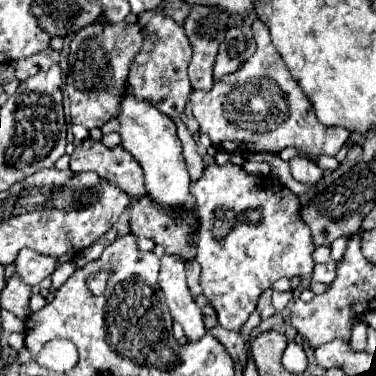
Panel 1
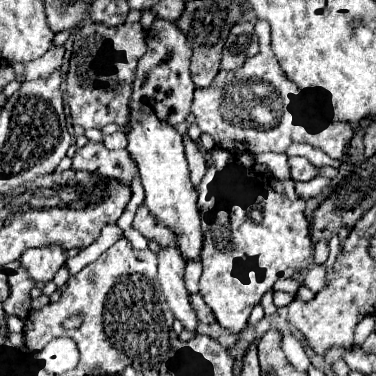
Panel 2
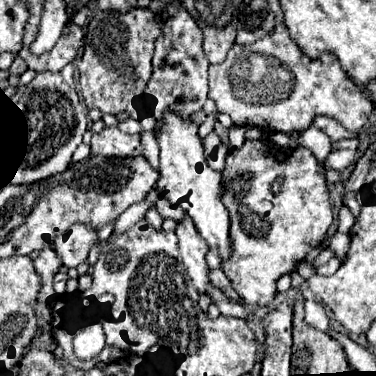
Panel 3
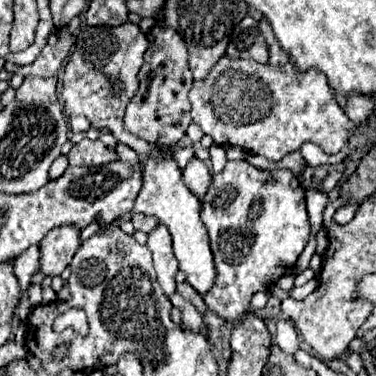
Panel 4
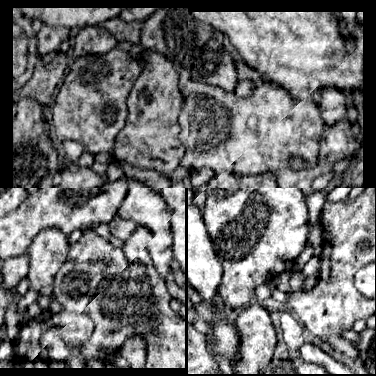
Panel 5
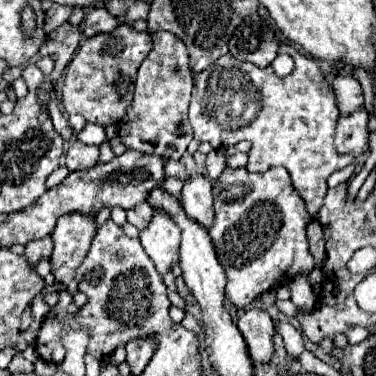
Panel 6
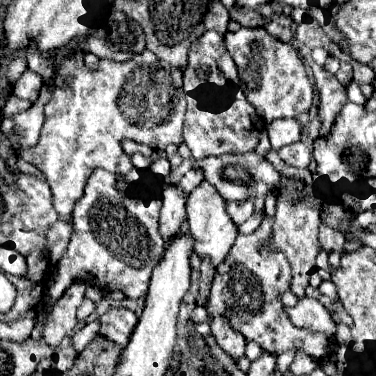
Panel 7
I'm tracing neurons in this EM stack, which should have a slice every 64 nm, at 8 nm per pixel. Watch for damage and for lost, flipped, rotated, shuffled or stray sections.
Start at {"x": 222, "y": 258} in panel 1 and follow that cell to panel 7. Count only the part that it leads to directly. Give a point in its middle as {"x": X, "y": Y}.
{"x": 115, "y": 242}

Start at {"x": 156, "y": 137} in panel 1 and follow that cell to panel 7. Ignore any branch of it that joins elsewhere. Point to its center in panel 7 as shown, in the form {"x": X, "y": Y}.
{"x": 142, "y": 363}

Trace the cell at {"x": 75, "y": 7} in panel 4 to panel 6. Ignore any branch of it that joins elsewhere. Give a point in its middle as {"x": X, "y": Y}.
{"x": 60, "y": 14}

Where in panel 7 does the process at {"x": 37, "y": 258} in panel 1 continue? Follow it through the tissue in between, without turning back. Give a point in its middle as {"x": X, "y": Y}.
{"x": 295, "y": 228}

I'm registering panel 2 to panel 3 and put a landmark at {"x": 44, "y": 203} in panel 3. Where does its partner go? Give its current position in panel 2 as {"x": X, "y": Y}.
{"x": 23, "y": 214}

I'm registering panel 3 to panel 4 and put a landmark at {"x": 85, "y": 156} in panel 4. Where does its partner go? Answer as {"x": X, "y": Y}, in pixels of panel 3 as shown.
{"x": 104, "y": 144}

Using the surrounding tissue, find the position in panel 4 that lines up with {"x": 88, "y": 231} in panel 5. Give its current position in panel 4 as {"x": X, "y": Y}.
{"x": 107, "y": 220}

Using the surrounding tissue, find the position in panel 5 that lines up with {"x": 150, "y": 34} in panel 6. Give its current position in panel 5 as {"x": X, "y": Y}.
{"x": 139, "y": 56}

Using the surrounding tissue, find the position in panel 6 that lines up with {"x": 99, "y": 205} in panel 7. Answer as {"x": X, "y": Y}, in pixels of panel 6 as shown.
{"x": 276, "y": 205}

